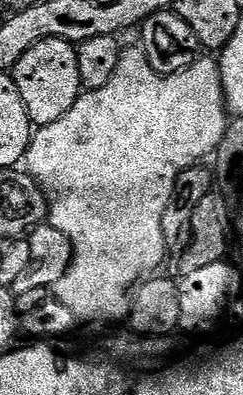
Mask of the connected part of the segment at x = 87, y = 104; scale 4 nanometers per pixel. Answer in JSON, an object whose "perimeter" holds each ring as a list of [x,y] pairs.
{"perimeter":[[[127,46],[120,57],[120,65],[116,65],[116,73],[112,73],[112,77],[108,80],[108,85],[104,85],[104,89],[86,91],[79,95],[76,105],[72,105],[72,109],[68,109],[68,113],[64,113],[64,117],[60,117],[60,121],[52,121],[52,125],[37,128],[31,134],[30,148],[26,150],[24,160],[25,170],[38,182],[39,187],[48,196],[49,226],[54,227],[60,233],[64,233],[64,237],[70,239],[70,244],[74,246],[75,253],[68,273],[64,275],[60,282],[54,284],[52,290],[54,296],[60,301],[64,301],[64,305],[68,305],[68,309],[72,309],[75,317],[79,320],[125,320],[129,316],[132,292],[137,288],[138,284],[145,283],[147,279],[151,278],[157,272],[154,270],[166,259],[168,240],[164,237],[164,209],[168,209],[168,201],[172,201],[172,193],[176,189],[176,181],[180,177],[180,173],[184,173],[184,169],[189,167],[199,166],[203,161],[206,161],[209,155],[211,158],[217,152],[227,126],[226,98],[224,97],[217,58],[203,57],[197,59],[188,69],[177,71],[171,75],[162,75],[152,69],[148,57],[142,50],[137,46]]]}

